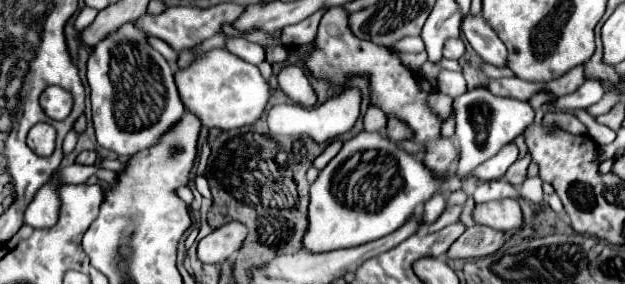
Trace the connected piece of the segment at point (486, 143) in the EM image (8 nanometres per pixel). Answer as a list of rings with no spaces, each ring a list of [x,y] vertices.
[[[469,90],[463,96],[453,100],[455,106],[455,140],[459,142],[461,160],[457,164],[457,174],[467,176],[473,172],[481,162],[495,156],[505,144],[511,144],[535,118],[535,110],[529,102],[521,102],[515,98],[501,98],[493,96],[489,90]]]

